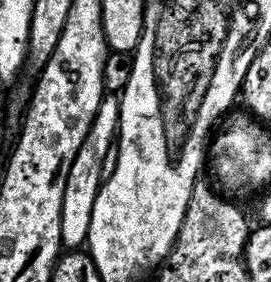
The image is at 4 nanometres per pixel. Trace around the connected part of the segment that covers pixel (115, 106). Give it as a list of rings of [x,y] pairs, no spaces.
[[[106,95],[99,110],[95,114],[95,122],[91,122],[91,130],[87,130],[87,138],[83,138],[83,146],[75,154],[75,162],[67,170],[63,187],[59,192],[61,201],[61,240],[69,250],[77,250],[89,239],[91,226],[91,210],[95,206],[95,198],[99,194],[103,177],[107,172],[107,165],[111,160],[111,153],[117,139],[117,125],[121,123],[121,102],[116,95]]]

